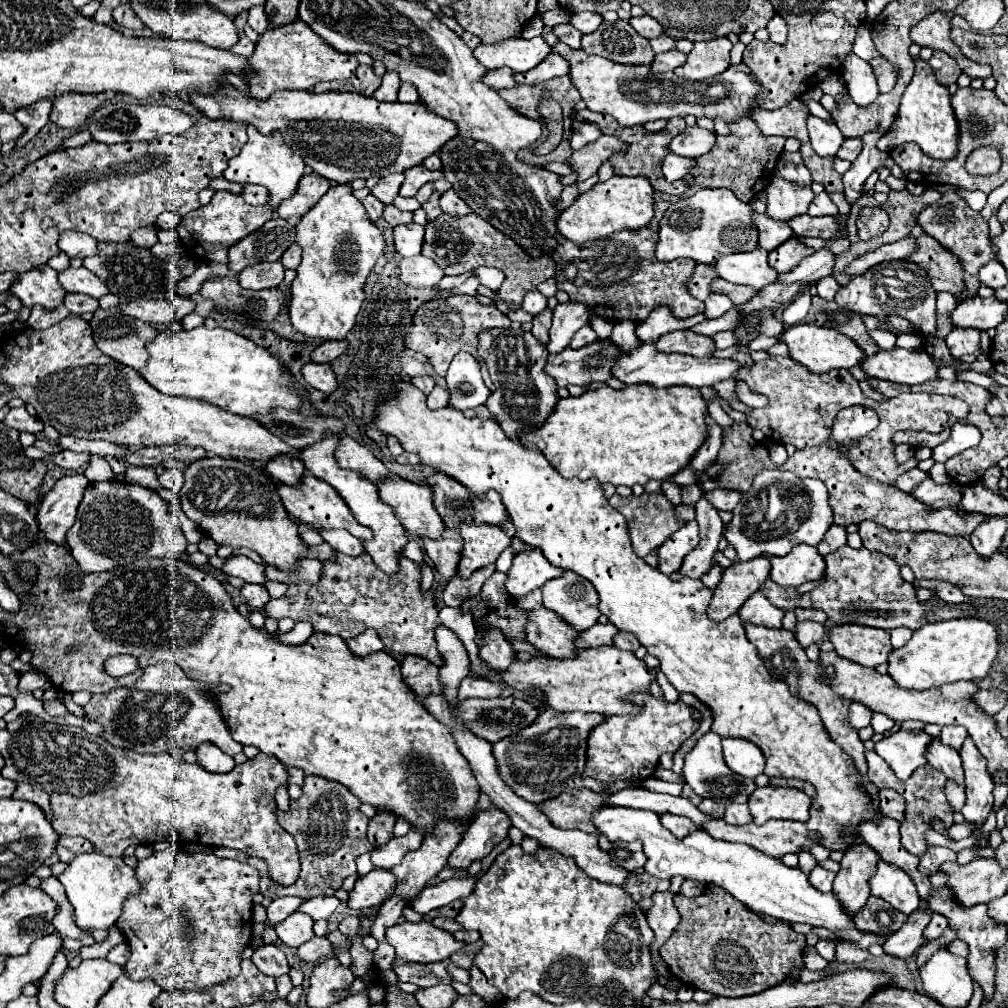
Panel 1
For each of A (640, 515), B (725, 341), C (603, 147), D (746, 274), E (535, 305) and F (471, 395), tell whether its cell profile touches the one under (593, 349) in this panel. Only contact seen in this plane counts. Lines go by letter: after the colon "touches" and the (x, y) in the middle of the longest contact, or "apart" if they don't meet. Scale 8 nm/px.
A: apart
B: apart
C: apart
D: apart
E: apart
F: apart

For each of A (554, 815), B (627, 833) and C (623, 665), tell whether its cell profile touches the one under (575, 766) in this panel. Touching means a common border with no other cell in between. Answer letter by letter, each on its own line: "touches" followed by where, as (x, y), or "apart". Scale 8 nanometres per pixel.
A: touches (565, 791)
B: apart
C: touches (574, 710)

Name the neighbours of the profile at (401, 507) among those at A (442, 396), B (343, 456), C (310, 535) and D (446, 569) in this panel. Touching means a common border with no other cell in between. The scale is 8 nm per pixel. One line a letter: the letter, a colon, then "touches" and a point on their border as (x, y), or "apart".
A: apart
B: touches (383, 478)
C: apart
D: touches (433, 537)

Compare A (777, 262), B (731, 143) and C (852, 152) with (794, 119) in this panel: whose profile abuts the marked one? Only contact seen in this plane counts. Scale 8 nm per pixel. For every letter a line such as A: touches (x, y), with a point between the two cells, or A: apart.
A: apart
B: touches (763, 133)
C: apart

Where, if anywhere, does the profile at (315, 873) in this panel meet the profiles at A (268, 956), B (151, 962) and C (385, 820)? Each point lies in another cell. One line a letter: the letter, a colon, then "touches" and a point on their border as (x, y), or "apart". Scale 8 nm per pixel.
A: apart
B: touches (258, 874)
C: touches (366, 834)

